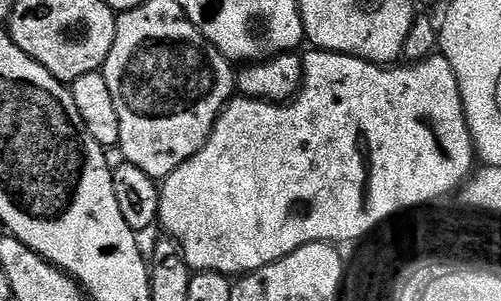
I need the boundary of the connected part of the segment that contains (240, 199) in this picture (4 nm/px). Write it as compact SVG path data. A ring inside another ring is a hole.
M310 48L307 51L307 54L301 55L302 88L289 102L279 104L241 96L231 98L216 120L204 148L200 148L196 156L180 164L176 172L161 179L158 222L166 229L163 231L182 249L184 260L189 264L191 271L207 270L227 276L241 276L296 252L296 248L304 244L343 244L342 242L354 242L357 238L365 239L374 229L374 222L386 217L391 210L431 198L454 186L466 173L470 159L476 155L474 141L466 123L458 81L452 72L452 64L448 64L446 58L431 56L417 64L391 64L383 68L375 62L366 62L362 58L353 58L347 54L333 54L330 50Z

